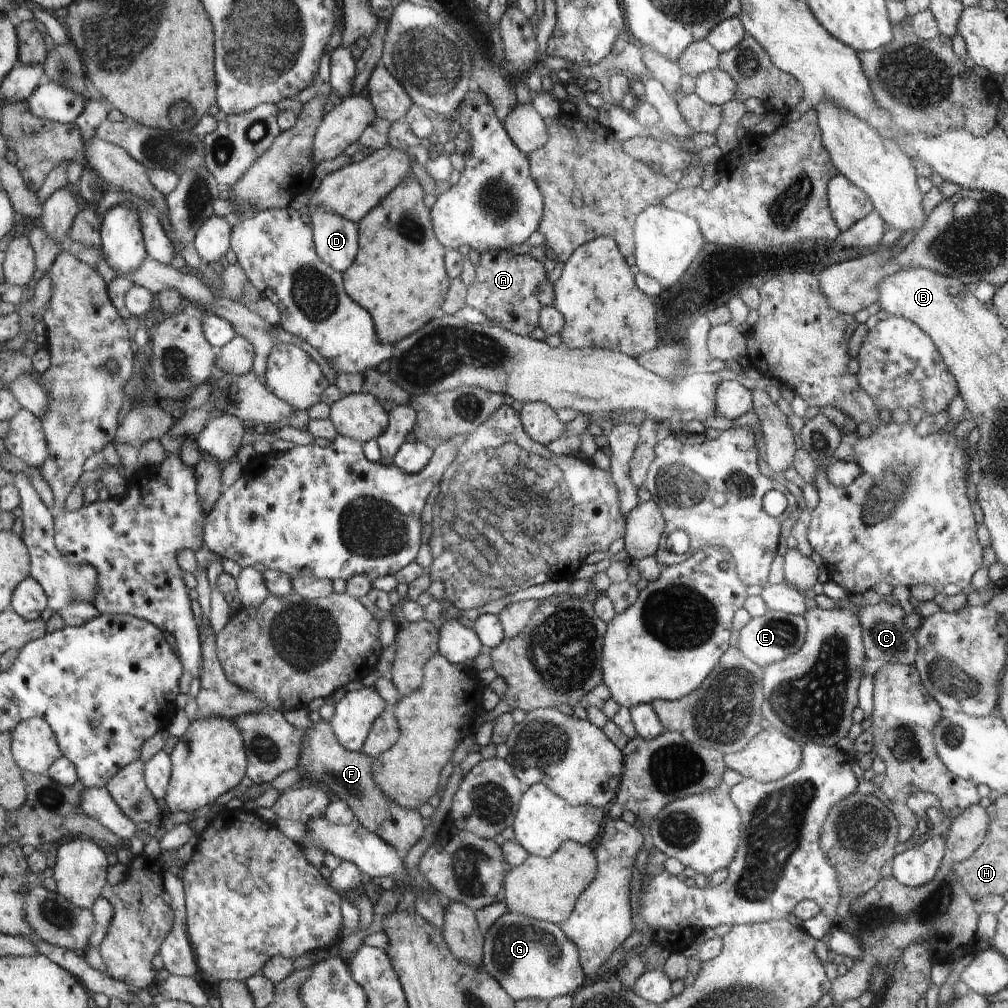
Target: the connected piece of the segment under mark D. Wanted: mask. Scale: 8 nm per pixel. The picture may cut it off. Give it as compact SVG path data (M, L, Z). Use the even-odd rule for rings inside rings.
M324 208L314 210L309 216L317 256L334 272L344 273L357 259L359 246L357 225Z

